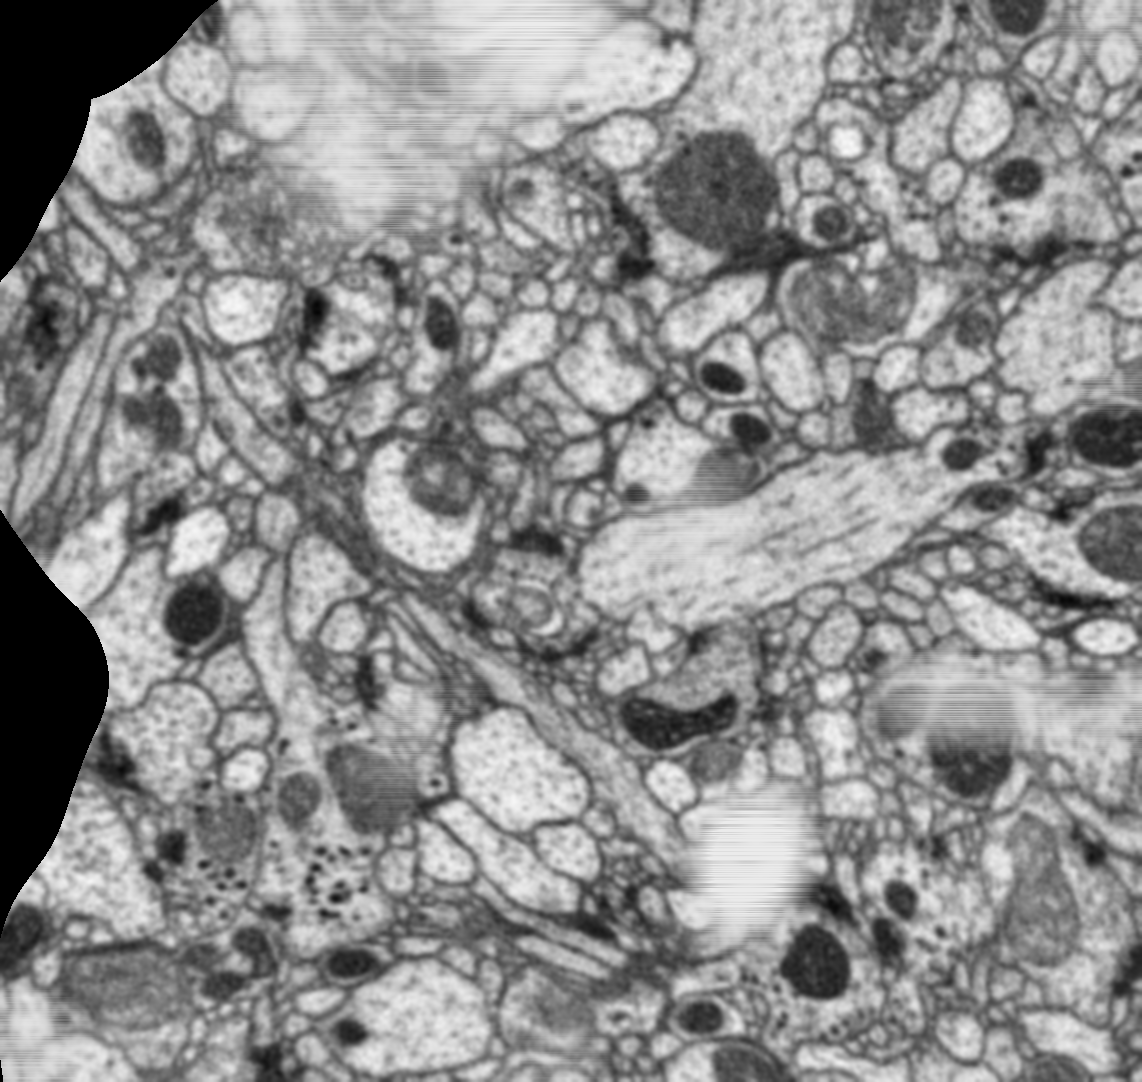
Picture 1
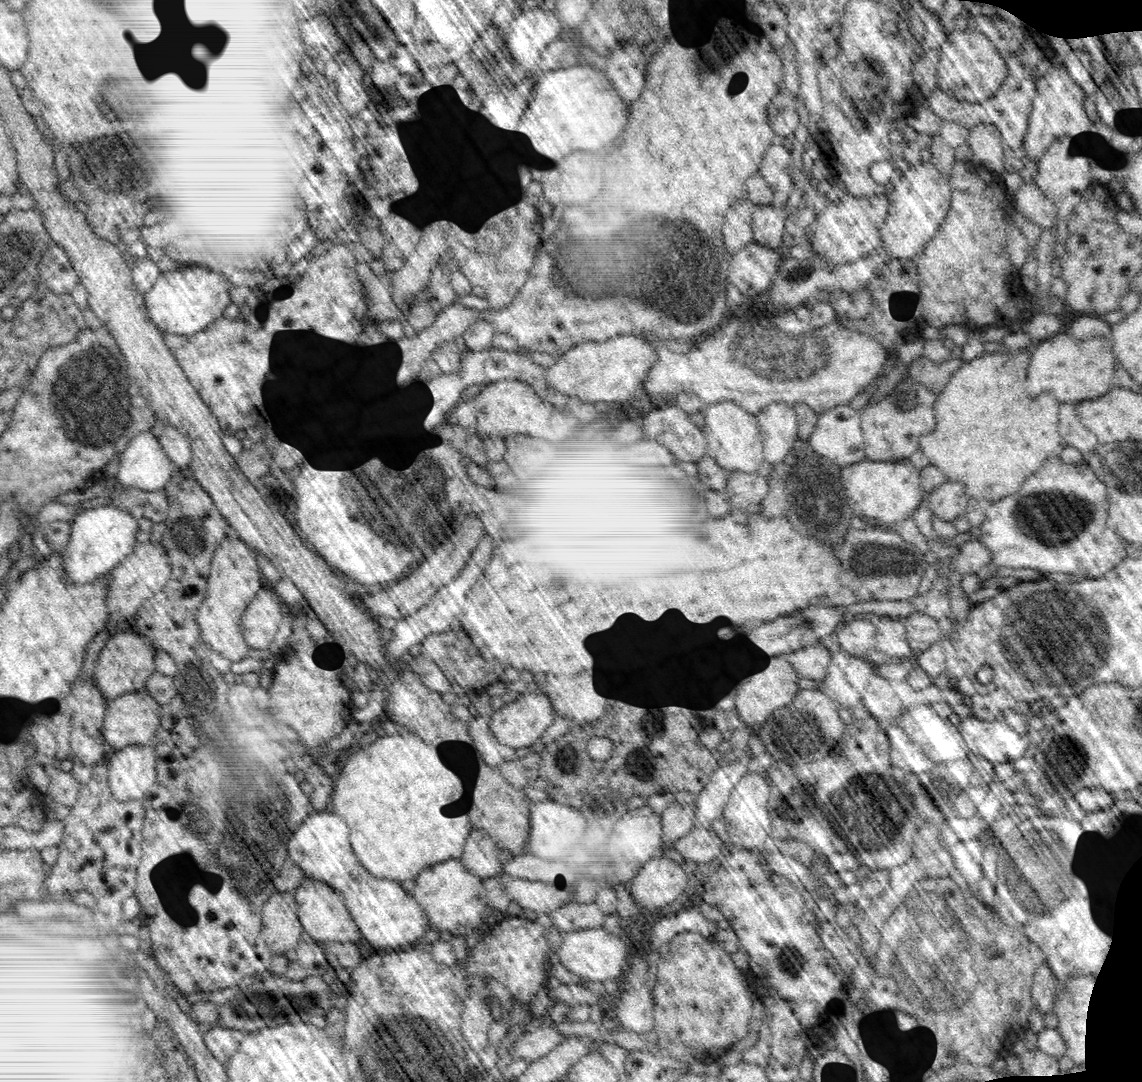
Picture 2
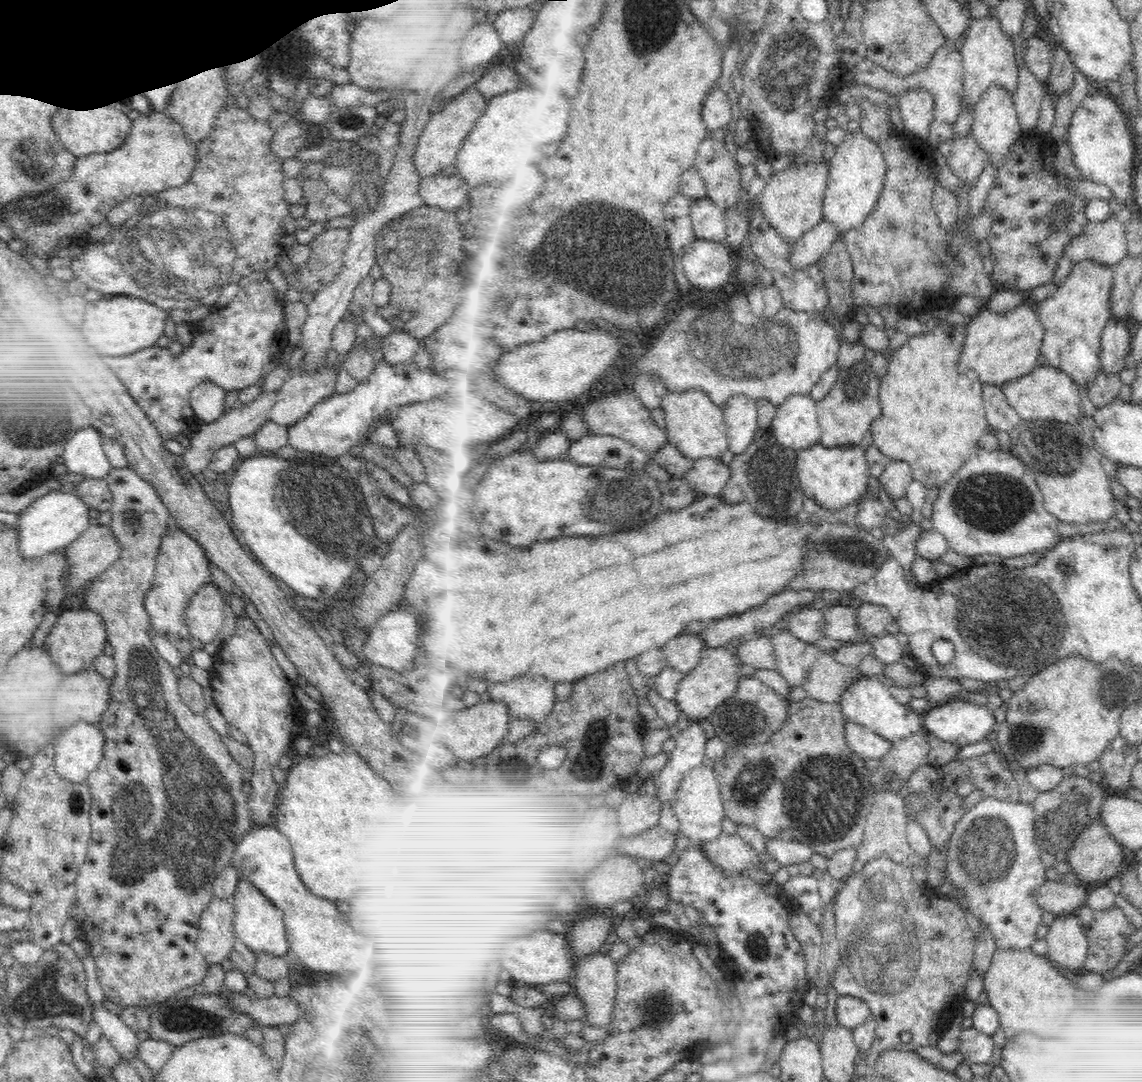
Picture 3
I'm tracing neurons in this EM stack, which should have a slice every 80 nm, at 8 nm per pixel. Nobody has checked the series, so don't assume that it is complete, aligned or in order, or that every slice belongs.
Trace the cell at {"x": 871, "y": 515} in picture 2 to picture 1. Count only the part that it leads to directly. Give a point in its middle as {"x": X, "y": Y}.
{"x": 916, "y": 413}

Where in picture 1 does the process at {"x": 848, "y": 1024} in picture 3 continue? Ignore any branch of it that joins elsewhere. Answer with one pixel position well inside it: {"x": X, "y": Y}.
{"x": 1004, "y": 983}

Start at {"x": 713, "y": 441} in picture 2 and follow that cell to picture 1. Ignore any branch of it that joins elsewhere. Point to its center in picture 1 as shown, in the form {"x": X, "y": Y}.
{"x": 786, "y": 366}

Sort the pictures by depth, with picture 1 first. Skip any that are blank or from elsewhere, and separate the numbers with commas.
1, 3, 2

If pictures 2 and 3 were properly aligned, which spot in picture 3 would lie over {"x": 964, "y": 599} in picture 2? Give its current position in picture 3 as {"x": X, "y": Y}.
{"x": 914, "y": 586}

